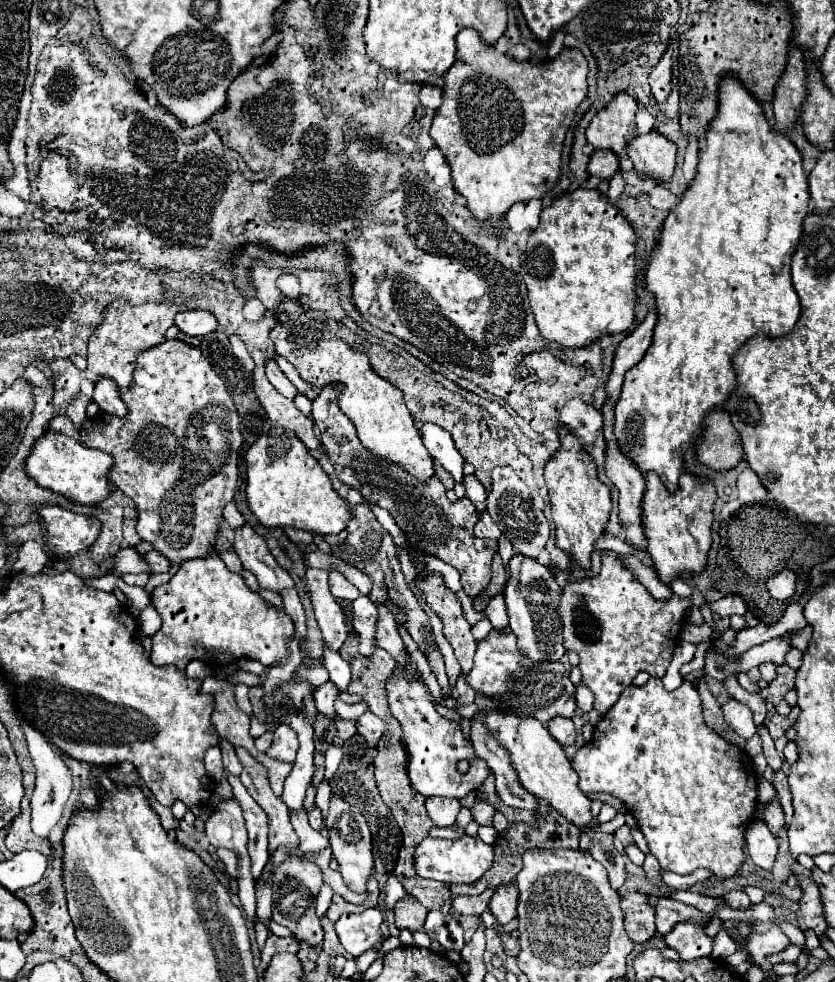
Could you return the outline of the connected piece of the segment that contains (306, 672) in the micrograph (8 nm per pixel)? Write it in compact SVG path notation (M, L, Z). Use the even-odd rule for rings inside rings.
M314 665L312 669L306 669L306 667L300 667L300 669L298 669L298 675L300 675L302 679L310 681L310 683L312 683L314 687L322 685L324 681L328 681L328 673L326 673L326 669L324 669L322 665Z

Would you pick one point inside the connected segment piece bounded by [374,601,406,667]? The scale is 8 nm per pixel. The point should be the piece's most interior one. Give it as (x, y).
(387, 636)

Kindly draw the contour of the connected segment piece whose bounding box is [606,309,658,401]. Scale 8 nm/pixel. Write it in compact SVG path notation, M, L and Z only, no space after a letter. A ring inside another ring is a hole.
M656 309L648 311L646 319L618 345L616 349L616 355L614 355L614 365L612 365L612 373L610 373L610 379L608 379L608 399L614 401L618 399L620 395L620 387L622 387L622 381L624 381L624 373L634 367L642 357L644 353L648 351L650 343L652 343L652 331L654 331L654 325L656 325Z

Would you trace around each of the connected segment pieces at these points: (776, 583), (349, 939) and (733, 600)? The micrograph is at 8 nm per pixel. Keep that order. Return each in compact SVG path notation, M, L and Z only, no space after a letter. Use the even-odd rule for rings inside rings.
M782 571L768 580L767 588L774 599L788 601L796 593L796 581L798 577L794 571Z
M366 909L362 913L344 913L336 923L336 933L340 937L342 947L352 955L360 957L364 951L372 949L382 937L382 911L380 909Z
M726 595L726 597L710 603L710 609L714 613L718 613L720 617L732 617L732 615L744 615L746 613L746 605L744 605L742 597L738 597L738 595Z

